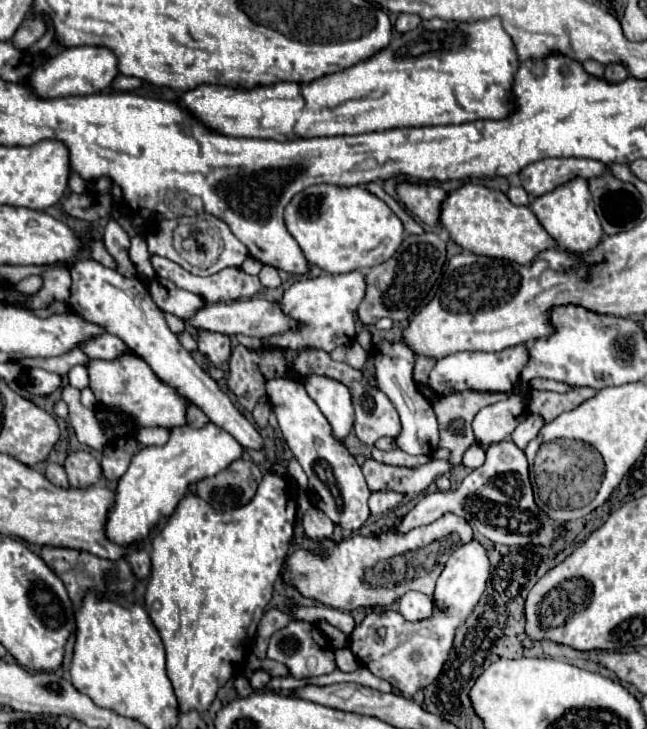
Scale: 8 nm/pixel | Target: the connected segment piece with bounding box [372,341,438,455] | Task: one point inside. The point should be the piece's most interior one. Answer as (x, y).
(394, 361)

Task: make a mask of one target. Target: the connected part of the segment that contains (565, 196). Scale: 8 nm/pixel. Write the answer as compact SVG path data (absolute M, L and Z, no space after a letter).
M574 177L568 183L558 185L554 191L540 195L530 207L538 217L540 225L556 239L558 247L564 247L568 251L588 251L600 243L602 227L594 211L594 201L586 179Z

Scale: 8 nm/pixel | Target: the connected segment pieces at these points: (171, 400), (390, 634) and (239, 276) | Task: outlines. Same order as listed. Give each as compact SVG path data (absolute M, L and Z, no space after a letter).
M128 355L128 359L116 359L116 363L100 363L94 359L88 365L90 375L90 389L96 395L98 405L116 409L124 415L128 415L138 427L178 427L180 423L186 423L186 409L188 403L172 391L166 383L160 383L148 363L140 359L138 355Z
M472 539L460 545L448 559L442 575L438 577L434 601L436 607L432 619L420 623L408 623L398 611L378 611L364 617L364 621L350 635L350 651L358 663L370 669L376 677L386 679L394 689L412 697L418 689L430 685L442 671L442 665L452 649L454 633L460 623L472 613L480 601L486 583L490 581L490 559L486 547Z
M150 257L156 275L172 281L174 285L200 295L206 303L230 303L236 299L246 299L252 297L260 291L260 279L254 275L244 273L238 267L222 269L216 275L210 277L196 277L182 269L178 263L164 259L164 257Z

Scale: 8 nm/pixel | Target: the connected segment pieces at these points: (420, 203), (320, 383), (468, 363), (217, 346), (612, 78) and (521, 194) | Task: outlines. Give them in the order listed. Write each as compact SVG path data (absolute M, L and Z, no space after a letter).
M404 183L396 187L400 201L406 205L406 209L420 217L426 225L438 225L440 223L440 209L444 199L448 197L448 193L438 187L438 185L412 185L412 183Z
M308 375L302 379L308 395L316 401L332 429L336 431L338 439L344 439L354 423L354 405L350 389L330 377L322 375Z
M510 347L508 351L500 353L456 353L448 355L440 361L436 361L434 369L428 375L428 385L434 389L434 393L446 397L450 393L460 393L460 391L484 391L484 393L510 393L512 385L520 379L520 373L528 365L528 347Z
M198 331L198 351L206 357L206 361L214 367L220 367L230 357L230 339L228 335Z
M608 65L604 71L604 79L608 83L622 83L628 79L628 69L624 65Z
M510 187L508 189L508 199L514 205L530 205L530 197L528 197L528 193L522 187Z

